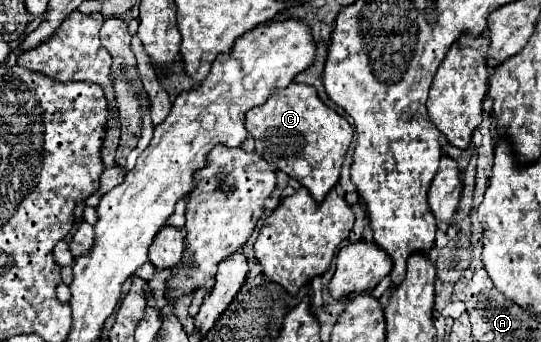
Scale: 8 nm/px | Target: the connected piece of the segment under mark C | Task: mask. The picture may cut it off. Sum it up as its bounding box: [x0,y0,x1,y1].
[245,83,353,203]

